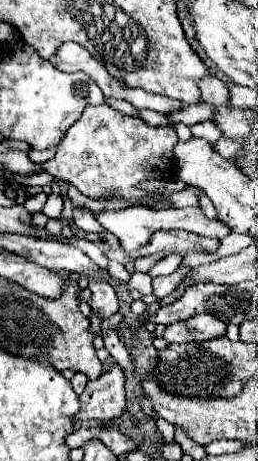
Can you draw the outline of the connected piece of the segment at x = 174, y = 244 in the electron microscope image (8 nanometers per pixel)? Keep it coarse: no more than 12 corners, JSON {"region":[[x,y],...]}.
{"region":[[158,230],[150,244],[129,255],[125,268],[134,272],[142,255],[159,252],[212,254],[220,240],[178,230]]}

